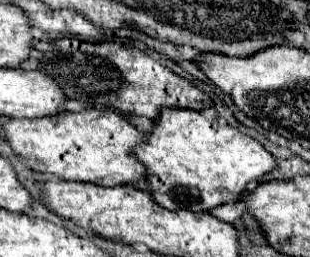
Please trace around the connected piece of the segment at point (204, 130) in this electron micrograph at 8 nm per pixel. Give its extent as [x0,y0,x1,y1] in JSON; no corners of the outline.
[135,109,279,211]

